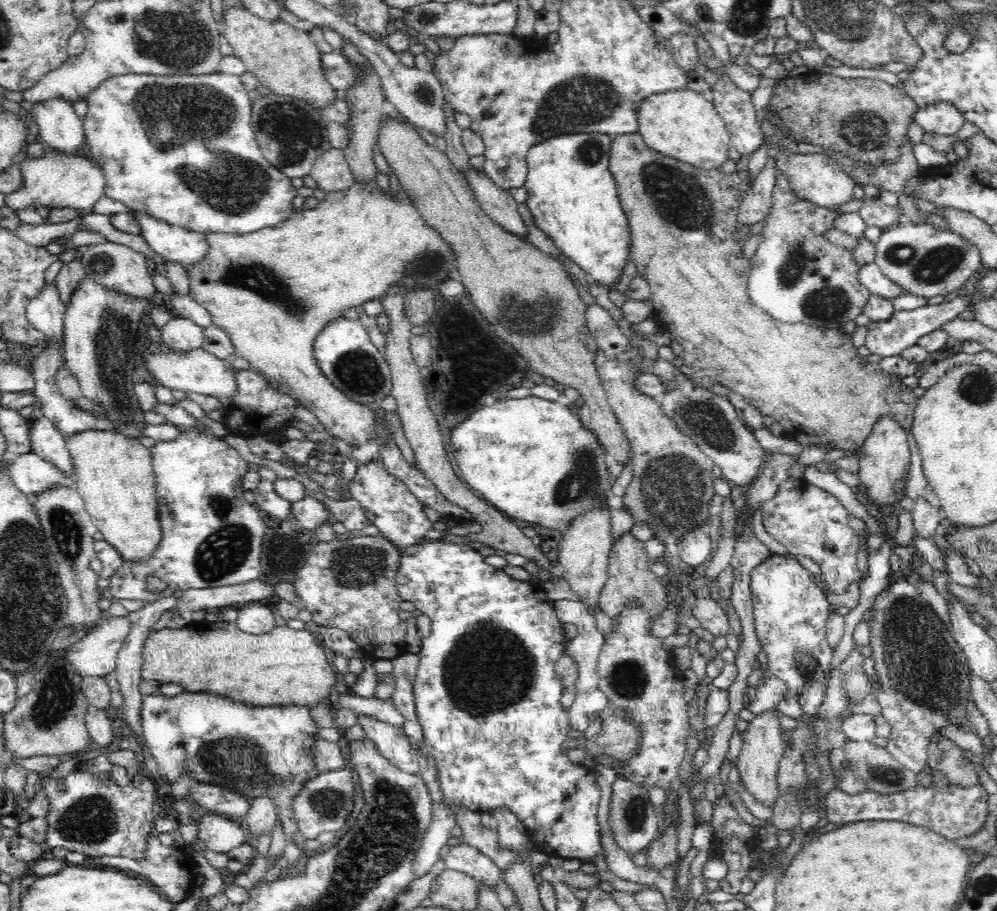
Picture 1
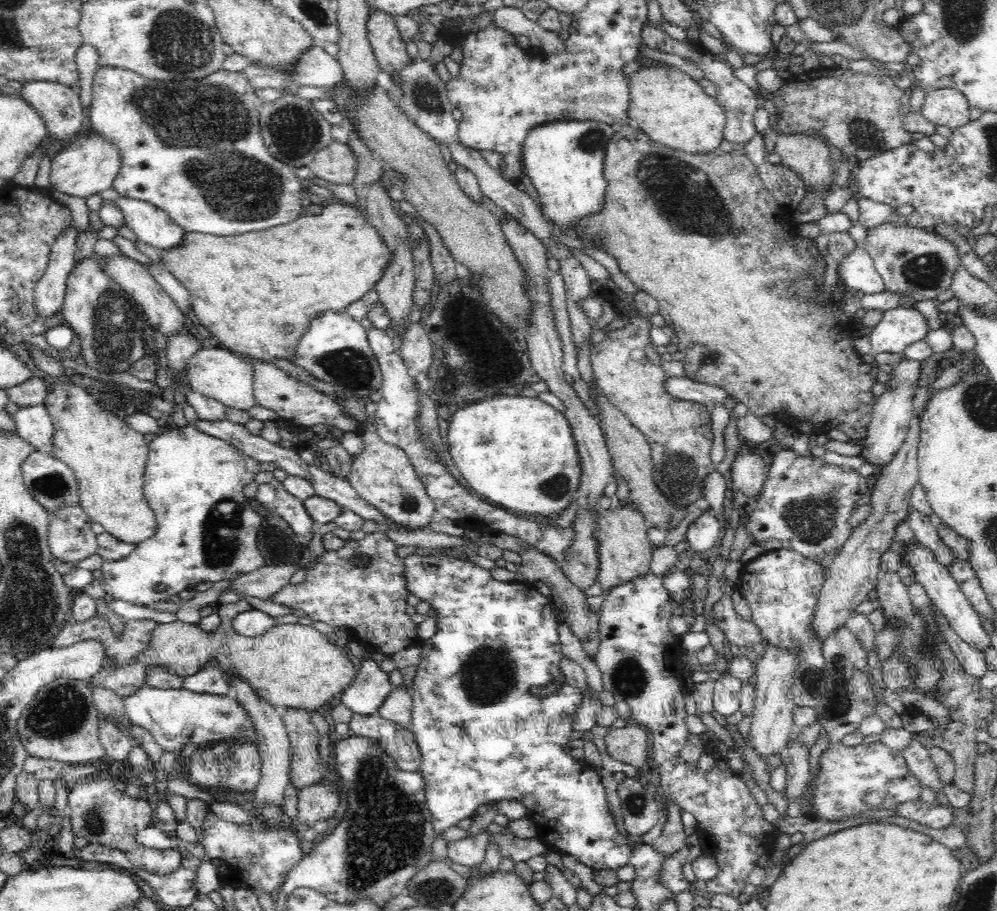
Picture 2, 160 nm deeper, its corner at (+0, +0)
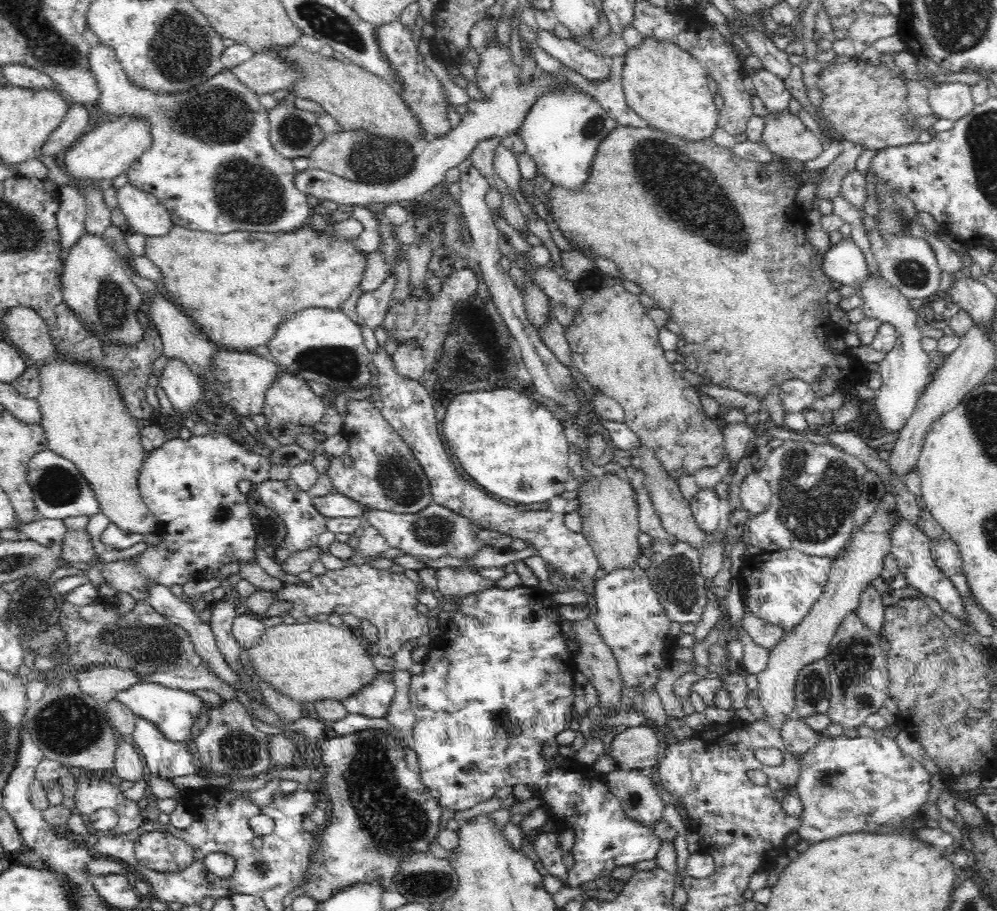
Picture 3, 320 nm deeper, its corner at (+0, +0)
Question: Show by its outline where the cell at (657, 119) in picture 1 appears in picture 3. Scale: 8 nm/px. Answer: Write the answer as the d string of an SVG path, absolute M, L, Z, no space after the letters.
M643 37L640 46L628 49L624 54L624 68L621 73L625 101L628 106L641 116L648 127L674 134L681 139L694 142L711 138L717 127L719 110L708 89L708 72L690 55L688 51L670 41L658 41L652 37Z

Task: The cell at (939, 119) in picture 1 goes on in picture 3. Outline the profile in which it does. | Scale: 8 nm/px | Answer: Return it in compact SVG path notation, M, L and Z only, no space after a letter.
M939 82L929 85L928 101L932 112L939 118L956 122L974 107L970 85L960 82Z

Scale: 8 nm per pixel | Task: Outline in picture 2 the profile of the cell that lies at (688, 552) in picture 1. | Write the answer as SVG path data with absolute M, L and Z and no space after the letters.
M708 511L696 518L687 529L685 539L690 548L696 552L704 552L715 546L720 538L720 522L716 514L712 515Z

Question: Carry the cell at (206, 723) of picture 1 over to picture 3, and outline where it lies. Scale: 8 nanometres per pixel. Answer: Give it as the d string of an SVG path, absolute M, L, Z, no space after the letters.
M142 681L131 686L128 690L121 690L116 694L115 699L124 706L128 706L137 717L153 722L170 742L178 743L190 737L190 728L196 722L202 709L205 707L205 710L208 710L207 714L209 714L212 708L210 703L209 706L204 706L205 702L193 692L174 690L167 686Z

